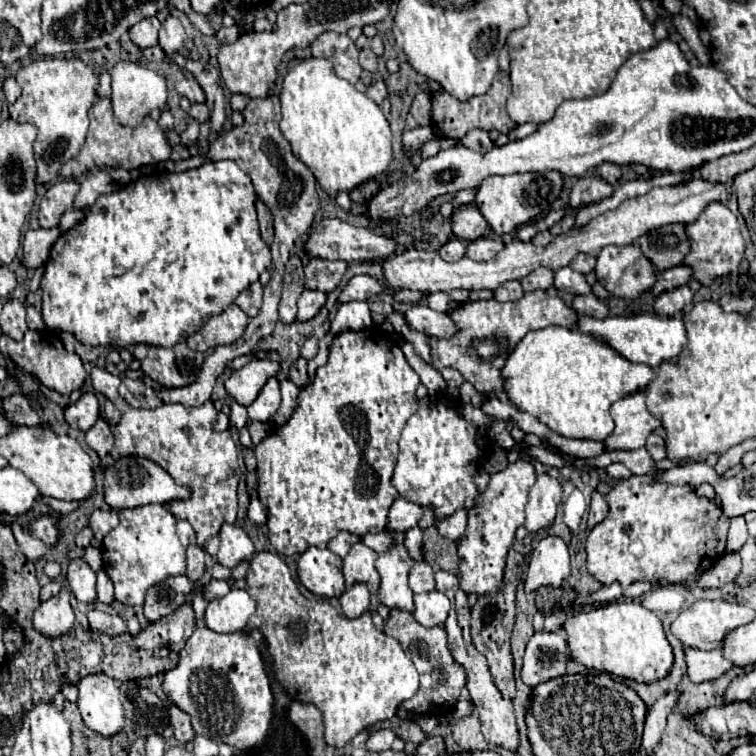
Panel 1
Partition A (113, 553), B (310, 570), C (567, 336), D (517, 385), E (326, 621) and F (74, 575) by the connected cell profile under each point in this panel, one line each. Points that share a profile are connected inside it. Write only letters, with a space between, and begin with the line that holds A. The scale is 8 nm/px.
A
B
C D
E
F

